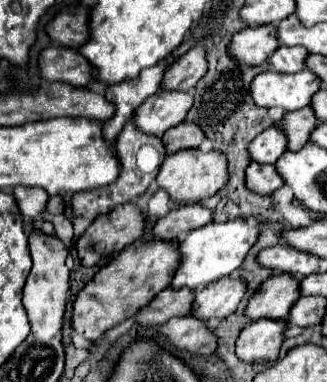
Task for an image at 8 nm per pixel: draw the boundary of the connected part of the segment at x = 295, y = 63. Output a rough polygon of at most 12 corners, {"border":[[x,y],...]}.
{"border":[[280,47],[268,59],[278,73],[306,67],[308,49]]}

